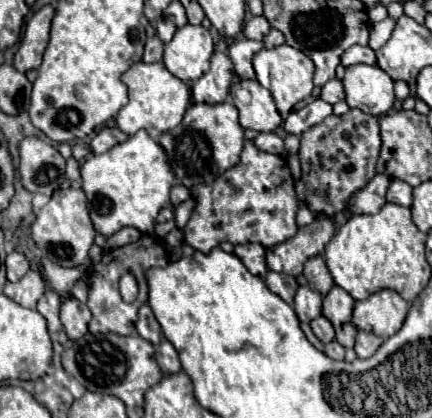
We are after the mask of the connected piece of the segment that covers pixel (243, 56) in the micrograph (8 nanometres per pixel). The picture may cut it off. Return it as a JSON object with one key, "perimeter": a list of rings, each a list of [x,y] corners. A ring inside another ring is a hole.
{"perimeter":[[[238,37],[236,41],[230,43],[230,59],[234,63],[234,71],[240,79],[254,79],[254,67],[252,67],[252,57],[264,47],[262,41],[252,41],[246,37]]]}

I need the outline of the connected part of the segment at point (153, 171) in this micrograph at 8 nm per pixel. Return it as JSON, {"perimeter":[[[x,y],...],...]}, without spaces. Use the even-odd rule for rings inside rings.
{"perimeter":[[[142,129],[110,151],[92,155],[82,165],[82,181],[94,227],[104,237],[110,237],[122,227],[136,227],[142,233],[154,233],[158,211],[170,203],[174,173],[162,145]]]}

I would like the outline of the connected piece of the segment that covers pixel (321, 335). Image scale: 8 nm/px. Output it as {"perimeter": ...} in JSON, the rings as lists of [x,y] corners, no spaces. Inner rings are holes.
{"perimeter":[[[324,315],[316,317],[310,325],[312,325],[314,335],[316,335],[322,343],[330,343],[330,341],[334,339],[334,327],[332,327],[332,323],[330,323]]]}

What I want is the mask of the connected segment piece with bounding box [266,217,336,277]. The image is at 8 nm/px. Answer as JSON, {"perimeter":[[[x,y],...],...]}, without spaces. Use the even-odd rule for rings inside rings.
{"perimeter":[[[316,219],[308,227],[300,227],[298,233],[284,241],[282,245],[274,245],[266,251],[268,269],[284,275],[300,275],[304,263],[314,257],[322,255],[326,243],[334,237],[336,225],[332,219]]]}

